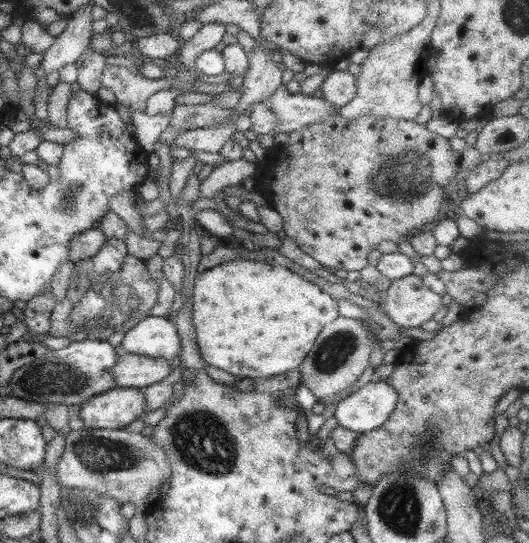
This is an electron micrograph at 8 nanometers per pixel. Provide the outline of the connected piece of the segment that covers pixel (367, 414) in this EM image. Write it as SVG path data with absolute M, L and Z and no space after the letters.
M386 378L378 382L371 380L357 392L352 392L341 400L333 417L337 419L339 427L365 434L382 427L382 425L386 425L390 414L396 410L398 398L397 391L386 381Z

